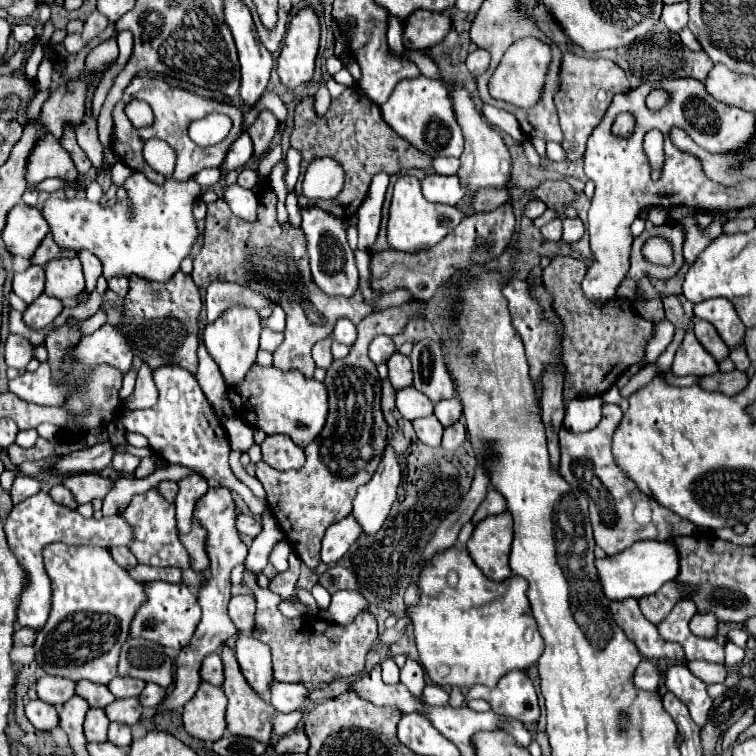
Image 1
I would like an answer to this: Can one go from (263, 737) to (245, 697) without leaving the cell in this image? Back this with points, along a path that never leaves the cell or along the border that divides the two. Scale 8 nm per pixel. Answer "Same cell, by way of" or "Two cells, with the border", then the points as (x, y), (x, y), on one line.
Same cell, by way of (262, 737), (246, 721)

